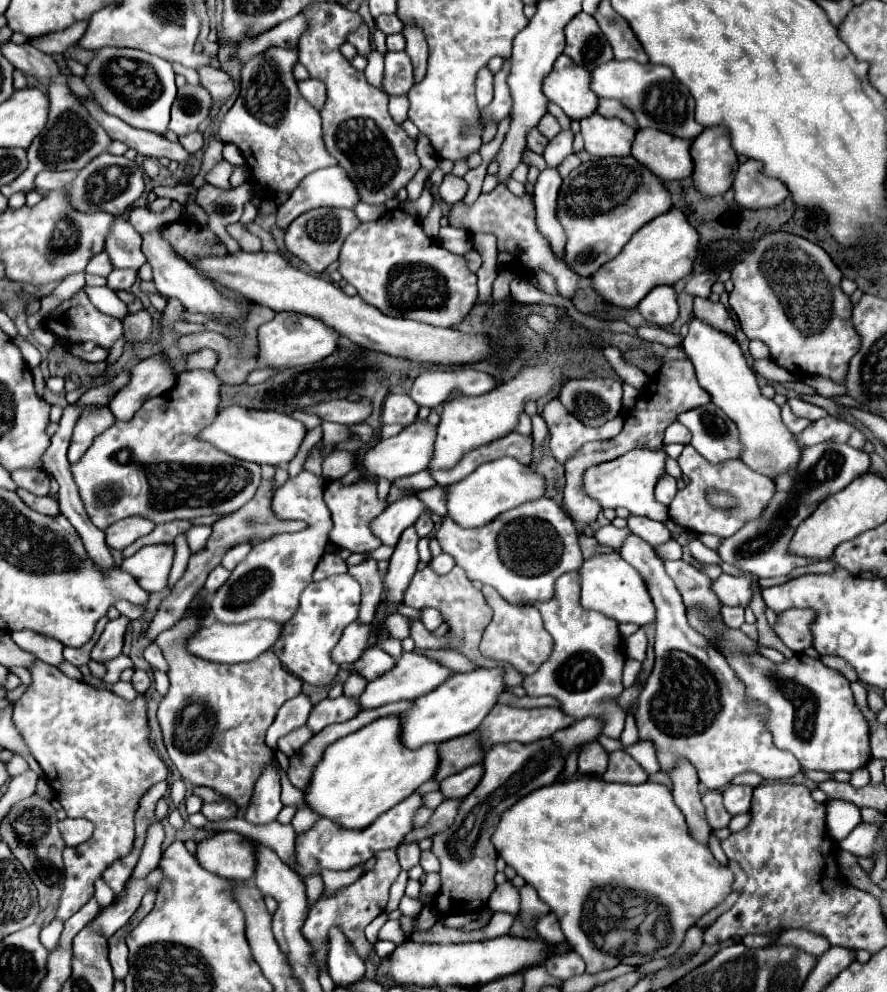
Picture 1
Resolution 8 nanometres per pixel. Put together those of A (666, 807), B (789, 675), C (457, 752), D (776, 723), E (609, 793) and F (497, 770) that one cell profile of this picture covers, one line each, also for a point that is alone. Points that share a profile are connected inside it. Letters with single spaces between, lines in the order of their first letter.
A E
B D
C
F

